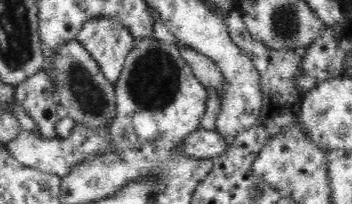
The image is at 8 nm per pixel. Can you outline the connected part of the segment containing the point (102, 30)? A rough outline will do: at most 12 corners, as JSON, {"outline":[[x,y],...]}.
{"outline":[[113,17],[87,21],[76,40],[107,81],[121,77],[135,47]]}

